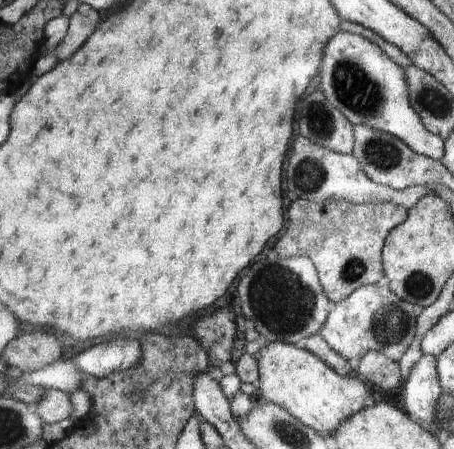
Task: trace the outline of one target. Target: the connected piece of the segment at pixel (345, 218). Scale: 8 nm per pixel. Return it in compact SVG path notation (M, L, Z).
M297 200L289 208L289 226L277 241L279 256L309 257L316 266L320 281L333 305L349 298L365 285L385 282L382 253L389 234L402 225L408 210L381 201L355 204L349 201L313 202Z

